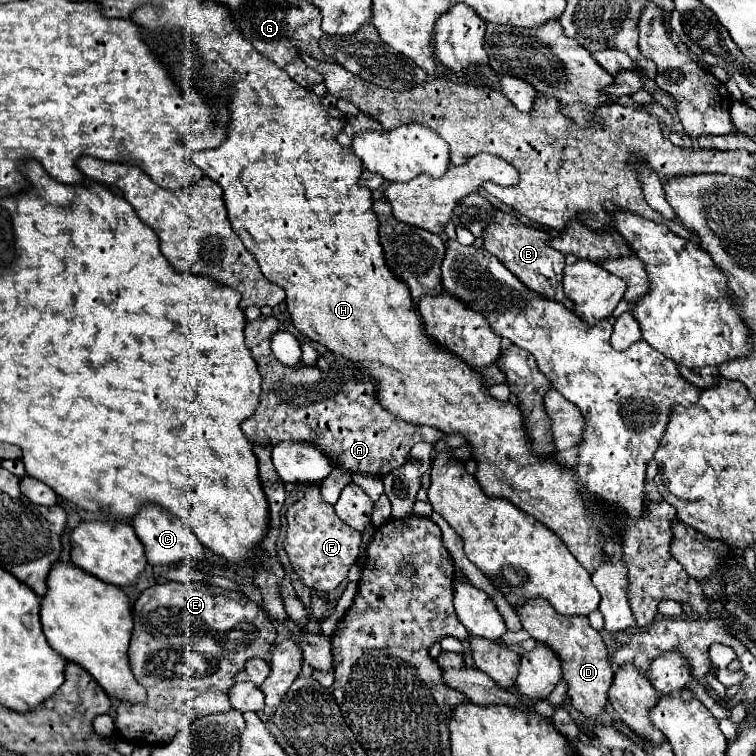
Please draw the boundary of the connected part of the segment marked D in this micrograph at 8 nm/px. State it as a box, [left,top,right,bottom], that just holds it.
[515,597,613,715]

